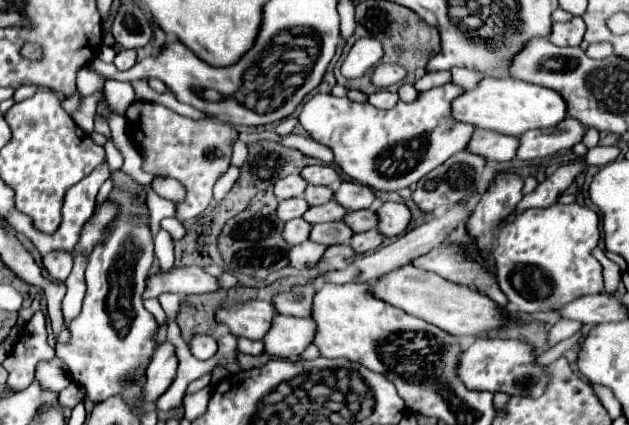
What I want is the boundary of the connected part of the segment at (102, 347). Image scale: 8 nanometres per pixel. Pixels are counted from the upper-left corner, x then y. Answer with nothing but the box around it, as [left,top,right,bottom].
[56,186,158,404]

